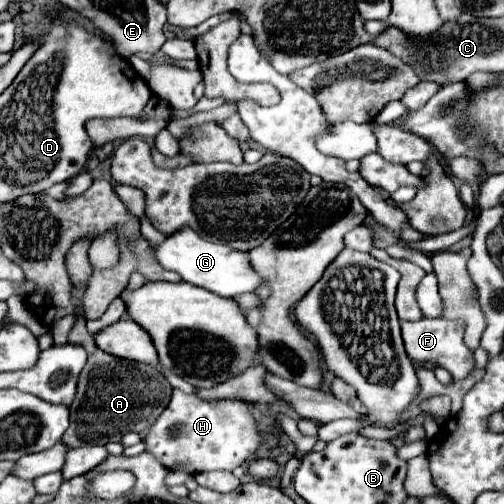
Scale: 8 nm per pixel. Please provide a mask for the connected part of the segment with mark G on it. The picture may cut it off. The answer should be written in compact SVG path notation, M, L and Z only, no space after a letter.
M189 228L171 234L169 238L165 238L163 244L155 246L155 258L165 270L177 272L185 282L227 298L255 292L263 284L263 278L253 270L245 252L233 250L229 244L223 242L209 242Z

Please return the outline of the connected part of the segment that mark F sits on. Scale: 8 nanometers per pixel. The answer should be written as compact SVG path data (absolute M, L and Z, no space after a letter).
M421 318L415 322L401 322L401 332L403 332L405 350L409 358L415 362L433 362L437 366L443 366L445 370L451 372L453 380L463 380L475 368L473 354L469 354L461 338L461 322L445 322L443 318L435 320Z

